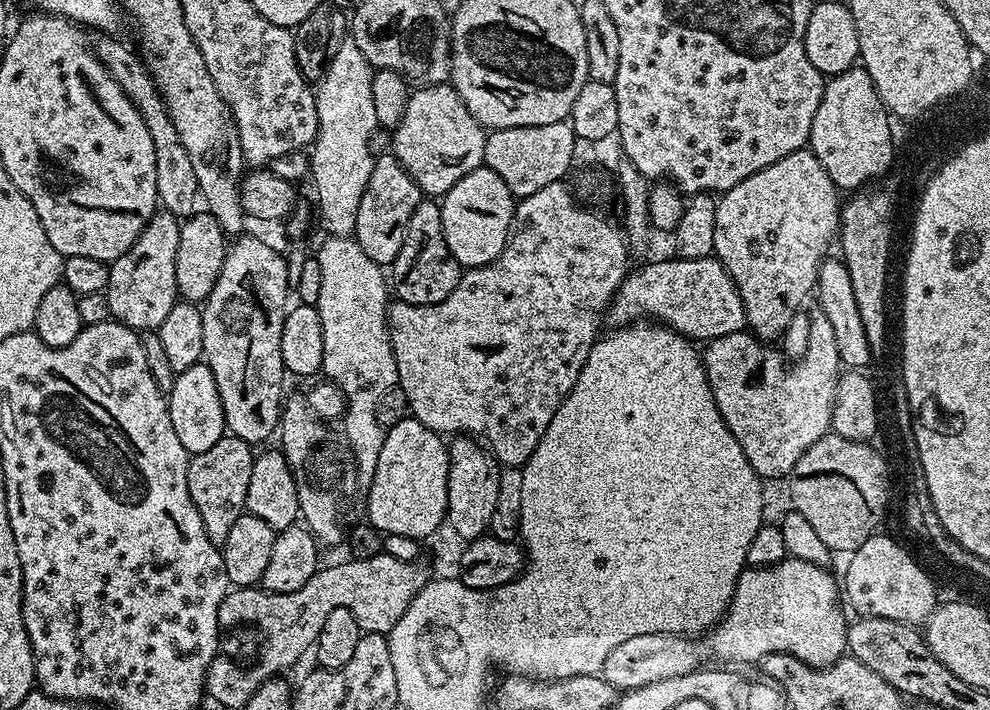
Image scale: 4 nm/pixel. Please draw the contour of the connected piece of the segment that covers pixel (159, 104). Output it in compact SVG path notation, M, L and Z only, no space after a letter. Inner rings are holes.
M104 34L99 39L101 40L94 44L96 57L103 62L104 68L115 78L118 86L122 86L122 90L128 95L130 102L134 102L134 106L146 122L146 130L150 130L150 139L154 141L154 170L158 170L158 201L162 205L163 211L172 212L177 218L187 218L205 211L206 198L200 193L198 178L194 178L194 166L190 166L190 154L186 154L186 146L182 146L182 138L178 138L178 130L174 130L174 122L166 110L164 100L160 97L156 83L152 81L152 75L148 73L143 59L135 51L132 53L126 45L119 44L116 41L119 39L113 38L111 35Z

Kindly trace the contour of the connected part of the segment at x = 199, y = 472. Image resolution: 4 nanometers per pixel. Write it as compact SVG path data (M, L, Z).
M225 434L210 446L210 450L195 453L189 459L186 482L188 493L202 518L206 538L217 546L222 546L240 516L246 512L246 490L250 490L250 470L254 459L253 445L242 438Z

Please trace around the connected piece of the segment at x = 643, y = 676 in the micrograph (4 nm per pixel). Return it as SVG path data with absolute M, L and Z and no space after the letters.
M785 558L778 561L774 566L766 566L765 568L753 568L751 566L745 567L744 573L738 578L738 582L734 586L734 594L732 595L732 601L728 603L728 608L724 611L724 617L720 619L719 624L715 628L711 629L707 633L706 639L708 644L703 644L703 639L700 638L689 638L686 636L666 636L664 634L638 634L638 638L630 638L627 642L622 642L615 650L610 650L610 654L606 657L606 662L600 667L599 675L603 676L606 682L610 682L610 686L614 686L621 693L629 692L633 688L642 686L650 686L650 682L658 682L662 678L678 678L679 676L685 676L691 672L697 671L705 663L704 660L708 655L713 652L717 656L717 661L728 662L724 660L737 660L740 664L748 664L751 660L756 662L762 662L770 654L775 652L785 652L790 654L794 658L798 658L802 662L806 662L811 668L827 668L829 664L840 659L841 656L845 655L848 647L848 626L849 621L844 620L844 612L840 609L842 605L842 588L834 577L828 573L829 569L823 564L815 564L814 562L806 562L805 560L794 560L791 558Z

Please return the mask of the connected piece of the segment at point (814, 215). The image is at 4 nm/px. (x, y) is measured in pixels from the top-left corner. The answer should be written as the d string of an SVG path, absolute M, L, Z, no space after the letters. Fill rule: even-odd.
M801 150L786 154L786 158L774 162L762 170L758 170L758 174L750 174L750 178L738 182L738 186L726 190L717 199L716 217L714 218L714 246L712 250L716 259L722 262L722 266L730 274L730 278L742 298L742 306L746 310L746 328L753 336L757 336L758 339L765 342L779 341L783 337L786 326L790 326L790 318L794 318L803 309L800 307L803 306L804 299L808 296L808 291L811 293L815 289L820 262L829 255L828 247L831 244L833 247L834 241L837 239L840 231L841 207L841 193L830 178L830 174L826 174L826 166L822 166L822 162L818 162L818 158L810 150Z

